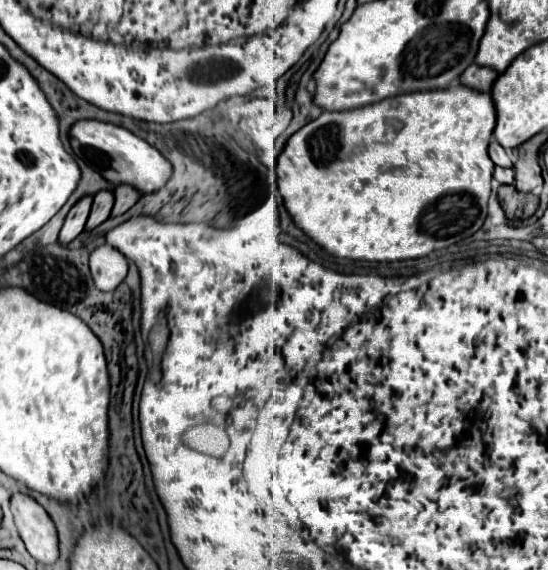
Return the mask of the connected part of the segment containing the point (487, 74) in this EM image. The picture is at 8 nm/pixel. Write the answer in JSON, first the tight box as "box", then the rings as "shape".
{"box":[459,63,497,93],"shape":[[[473,63],[473,65],[469,65],[469,67],[461,73],[459,81],[461,81],[465,87],[471,87],[471,89],[475,89],[475,91],[489,93],[491,87],[493,87],[495,77],[497,77],[497,71],[493,71],[493,69],[489,69],[489,67],[479,67],[479,65]]]}

